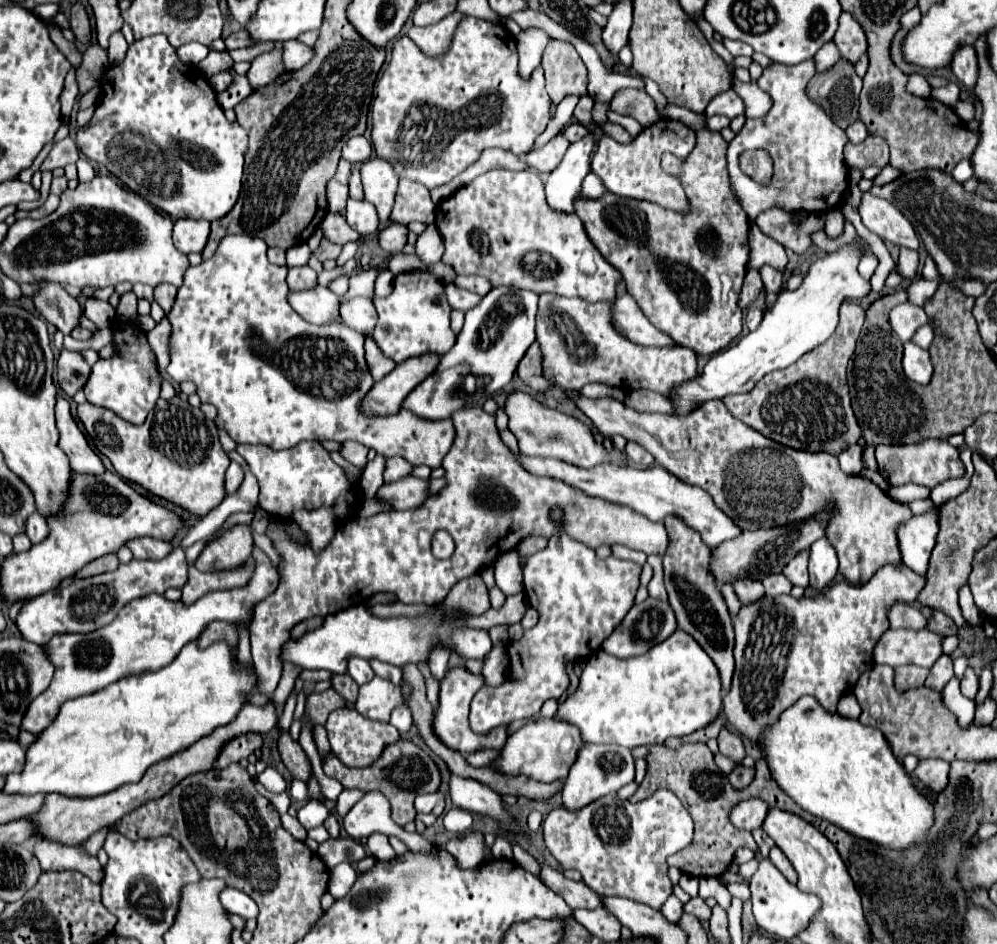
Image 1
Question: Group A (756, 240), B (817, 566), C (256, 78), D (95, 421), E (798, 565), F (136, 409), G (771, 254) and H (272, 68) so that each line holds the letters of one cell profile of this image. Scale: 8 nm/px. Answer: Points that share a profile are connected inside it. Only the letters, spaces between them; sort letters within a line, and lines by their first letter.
A G
B
C H
D
E
F

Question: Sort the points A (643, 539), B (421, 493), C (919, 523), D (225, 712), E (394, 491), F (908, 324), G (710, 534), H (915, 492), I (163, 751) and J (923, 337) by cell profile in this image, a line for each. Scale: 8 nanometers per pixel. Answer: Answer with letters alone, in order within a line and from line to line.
A
B E
C
D I
F
G
H
J

